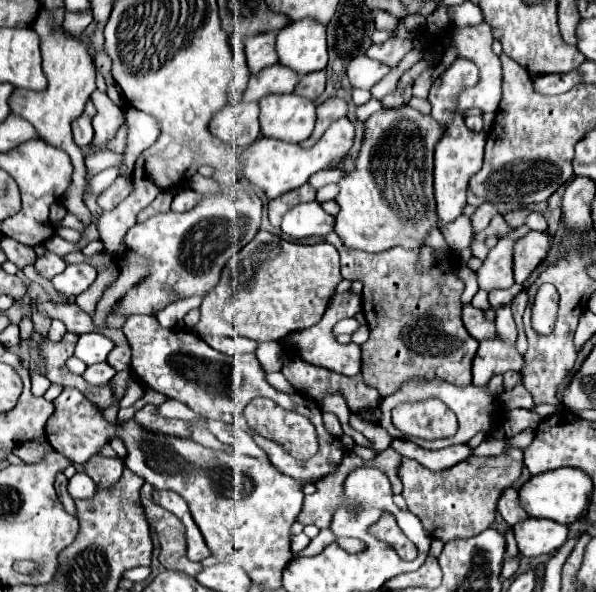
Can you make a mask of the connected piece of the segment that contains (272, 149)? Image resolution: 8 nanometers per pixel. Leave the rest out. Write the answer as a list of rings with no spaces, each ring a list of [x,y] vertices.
[[[348,117],[334,121],[328,127],[328,131],[320,137],[320,141],[310,149],[304,149],[300,145],[294,145],[294,143],[280,141],[274,137],[262,137],[262,139],[254,141],[254,145],[244,149],[242,173],[248,181],[262,187],[264,193],[268,195],[268,199],[274,199],[274,197],[280,197],[292,189],[298,189],[300,185],[304,185],[308,181],[310,175],[314,175],[316,171],[328,169],[334,161],[346,157],[352,143],[354,143],[354,125]]]

